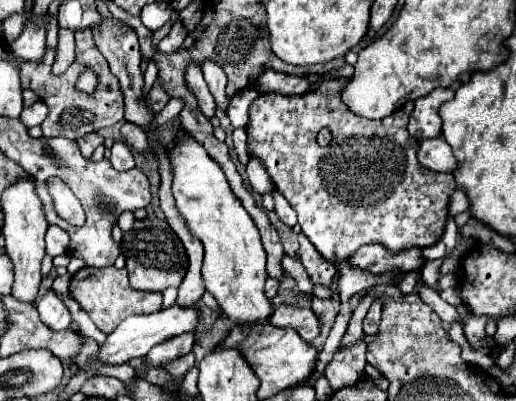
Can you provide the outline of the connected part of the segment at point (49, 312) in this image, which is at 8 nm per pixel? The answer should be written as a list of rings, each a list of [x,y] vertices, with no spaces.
[[[48,292],[44,298],[40,298],[36,308],[38,308],[38,314],[40,314],[42,322],[52,330],[68,328],[68,324],[72,322],[72,316],[70,316],[68,308],[56,298],[54,292]]]

